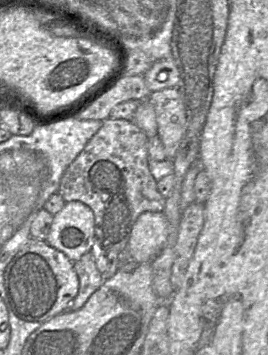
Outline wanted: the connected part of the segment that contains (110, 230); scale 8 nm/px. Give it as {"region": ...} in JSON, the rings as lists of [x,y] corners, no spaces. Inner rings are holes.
{"region":[[[108,118],[67,167],[60,180],[57,193],[65,202],[80,201],[92,210],[96,239],[106,250],[121,252],[127,246],[137,218],[144,212],[163,212],[165,208],[166,200],[159,193],[157,181],[149,170],[148,139],[131,120]]]}

